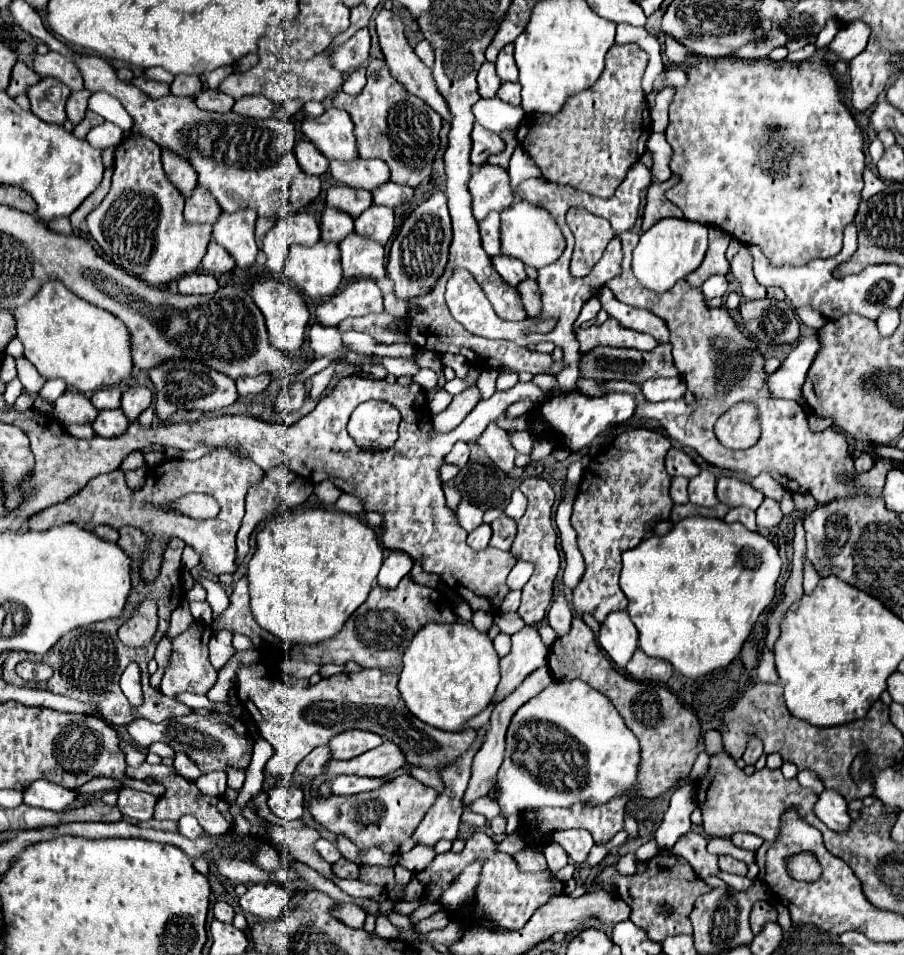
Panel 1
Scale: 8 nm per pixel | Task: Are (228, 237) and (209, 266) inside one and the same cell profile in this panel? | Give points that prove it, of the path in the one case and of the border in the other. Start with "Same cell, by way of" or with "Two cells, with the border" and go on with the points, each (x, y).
Two cells, with the border (212, 238), (218, 244), (221, 244), (221, 247), (224, 247), (225, 251), (229, 252), (229, 255), (232, 255), (232, 258), (235, 260), (235, 266)

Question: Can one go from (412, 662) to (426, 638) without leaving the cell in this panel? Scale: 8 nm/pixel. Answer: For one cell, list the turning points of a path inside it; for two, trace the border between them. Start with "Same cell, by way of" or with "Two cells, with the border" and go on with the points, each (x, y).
Same cell, by way of (429, 651)

